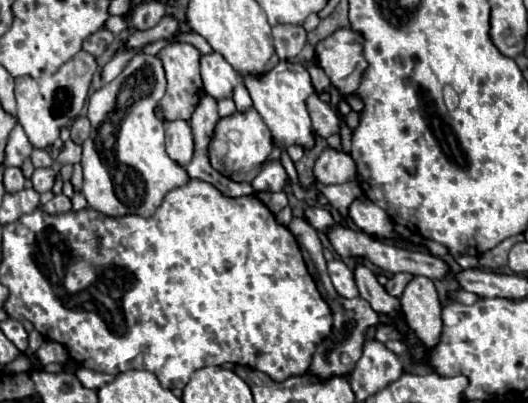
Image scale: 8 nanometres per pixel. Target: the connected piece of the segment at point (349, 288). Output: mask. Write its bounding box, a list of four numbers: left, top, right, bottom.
[329,260,359,298]

